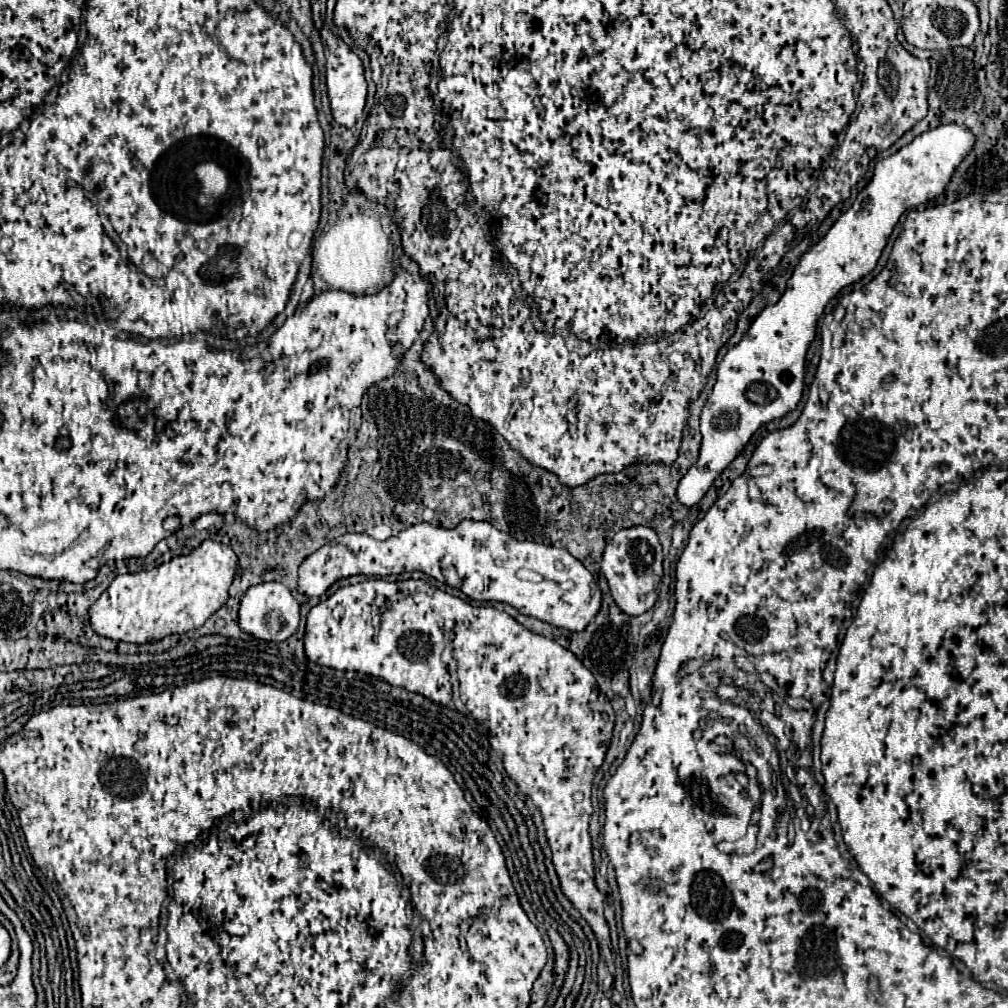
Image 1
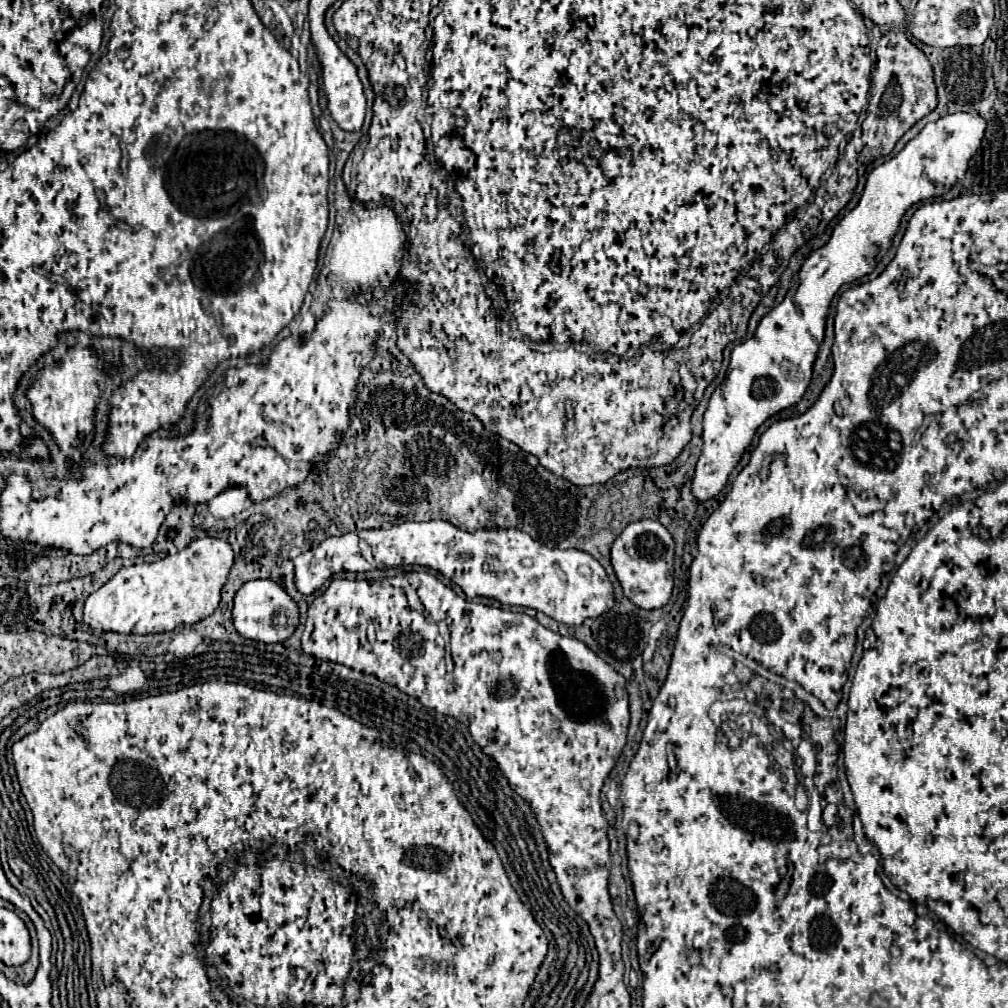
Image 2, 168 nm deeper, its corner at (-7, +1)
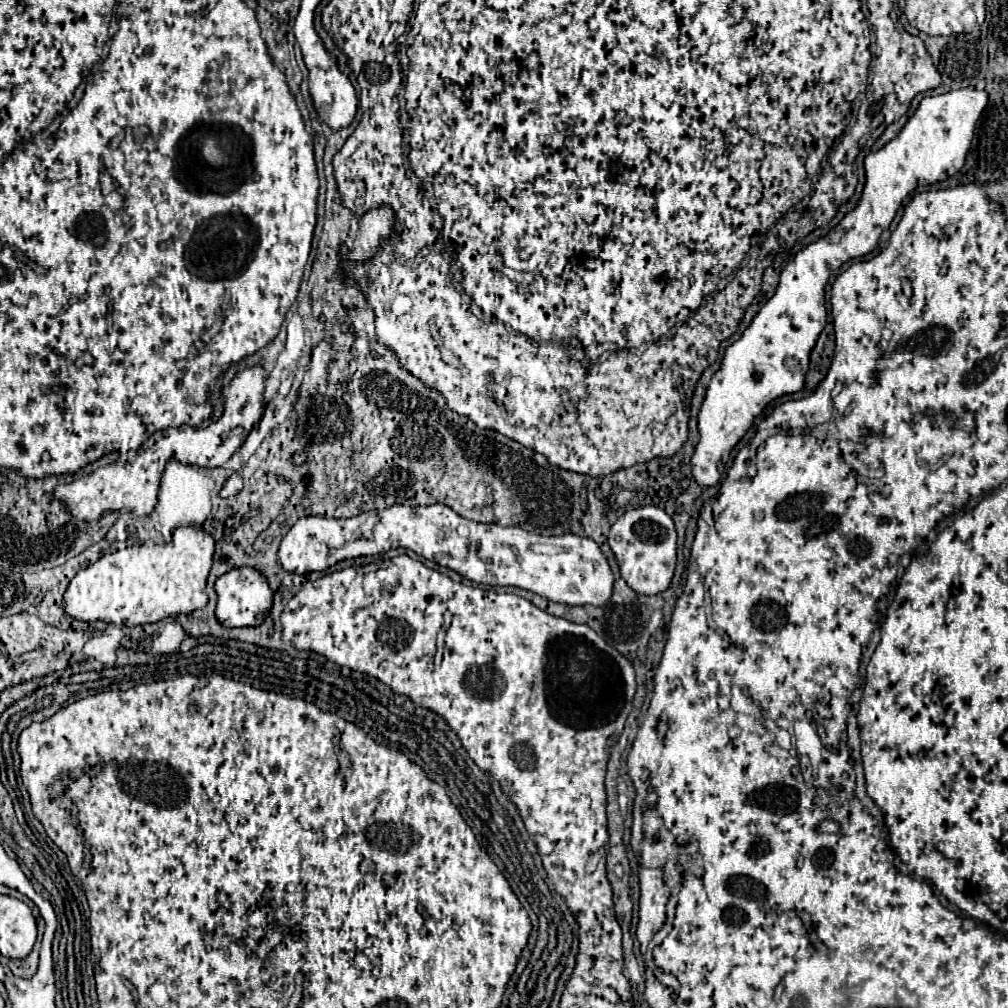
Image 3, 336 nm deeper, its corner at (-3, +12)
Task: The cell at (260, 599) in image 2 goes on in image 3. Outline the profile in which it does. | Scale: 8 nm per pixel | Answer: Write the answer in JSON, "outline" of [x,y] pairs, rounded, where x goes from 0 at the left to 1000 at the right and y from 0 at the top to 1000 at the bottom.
{"outline":[[[250,562],[232,563],[218,571],[214,575],[214,589],[216,589],[216,601],[214,601],[214,613],[220,621],[226,623],[240,623],[240,621],[258,621],[262,613],[270,605],[270,593],[272,587],[266,581],[266,575]]]}

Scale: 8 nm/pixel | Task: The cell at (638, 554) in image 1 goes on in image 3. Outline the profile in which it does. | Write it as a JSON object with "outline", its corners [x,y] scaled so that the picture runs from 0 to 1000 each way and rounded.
{"outline":[[[637,502],[623,506],[607,520],[603,540],[611,552],[617,573],[629,587],[647,591],[665,581],[671,562],[671,526],[667,514],[657,504]]]}

